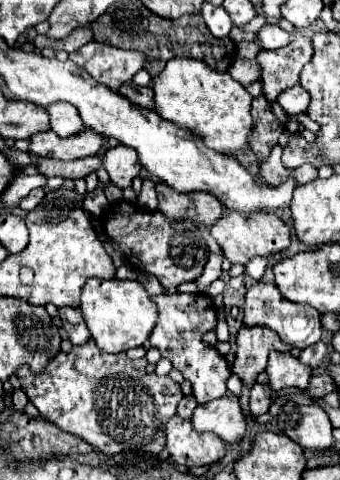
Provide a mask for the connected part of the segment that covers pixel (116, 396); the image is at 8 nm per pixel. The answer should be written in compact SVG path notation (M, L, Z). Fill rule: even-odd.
M88 341L86 345L73 346L70 353L60 351L58 357L54 357L54 361L40 375L30 373L30 369L20 369L16 375L30 403L36 405L42 417L54 423L60 431L84 439L104 455L116 455L128 449L160 453L166 447L164 439L166 435L160 433L164 433L164 425L168 423L168 419L176 415L176 405L182 399L180 385L174 383L170 377L158 377L156 373L146 373L146 359L134 361L128 359L126 353L120 355L102 353L94 341Z

